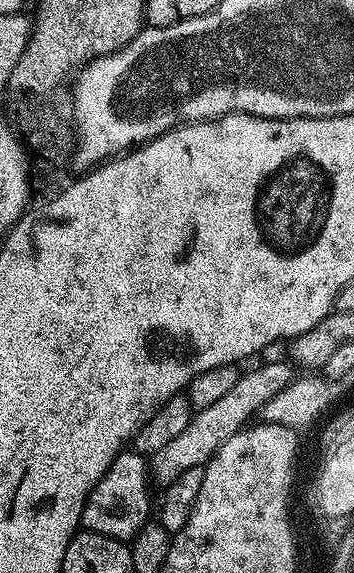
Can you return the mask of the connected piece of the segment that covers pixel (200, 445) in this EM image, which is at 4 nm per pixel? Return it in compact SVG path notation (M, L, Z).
M274 360L263 368L254 368L251 372L243 371L236 386L232 386L232 390L228 390L224 398L212 402L212 406L197 409L191 415L188 426L184 426L184 431L148 458L149 479L155 485L158 483L159 486L165 486L176 482L176 478L180 478L180 474L185 474L187 470L205 466L216 454L216 450L220 450L220 446L228 442L228 438L232 438L240 429L247 427L255 419L253 416L257 412L259 415L265 409L269 400L276 398L280 390L294 383L295 369L289 363L286 364Z

